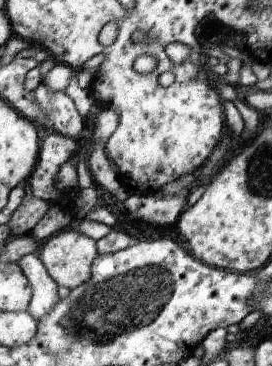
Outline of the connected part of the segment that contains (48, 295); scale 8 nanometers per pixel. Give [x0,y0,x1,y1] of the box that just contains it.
[17,252,61,322]

